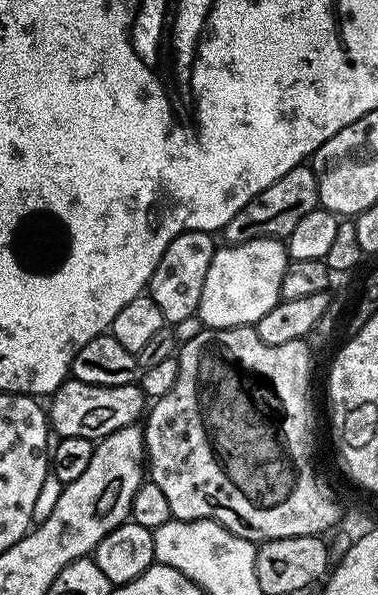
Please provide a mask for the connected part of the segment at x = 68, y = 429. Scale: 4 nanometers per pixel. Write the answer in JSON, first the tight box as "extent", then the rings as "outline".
{"extent":[48,377,147,441],"outline":[[[68,377],[54,390],[53,395],[49,396],[48,422],[55,436],[84,437],[97,441],[116,429],[135,426],[143,418],[147,407],[146,394],[137,382],[105,387],[88,385],[84,381]]]}

